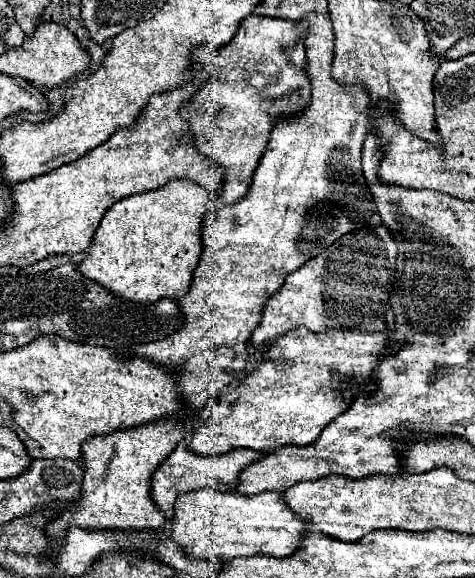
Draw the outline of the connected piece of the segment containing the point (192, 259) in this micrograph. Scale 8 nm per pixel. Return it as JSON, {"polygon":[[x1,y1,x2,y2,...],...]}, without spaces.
{"polygon":[[172,180,154,192,126,196,106,210,78,270,134,304,156,304,160,298,180,300,190,286,202,252,202,218,214,214,218,204,220,198,216,194,188,180]]}

